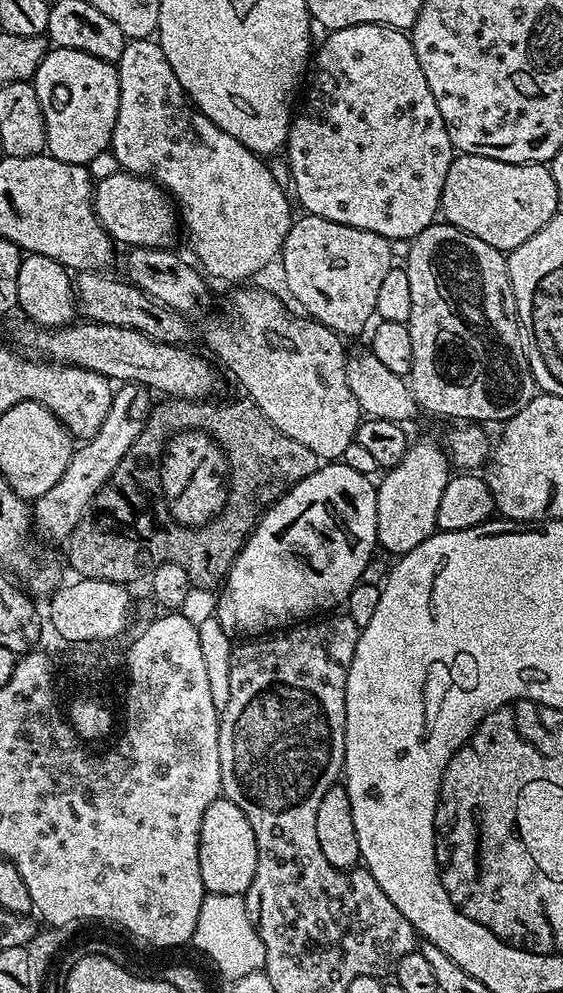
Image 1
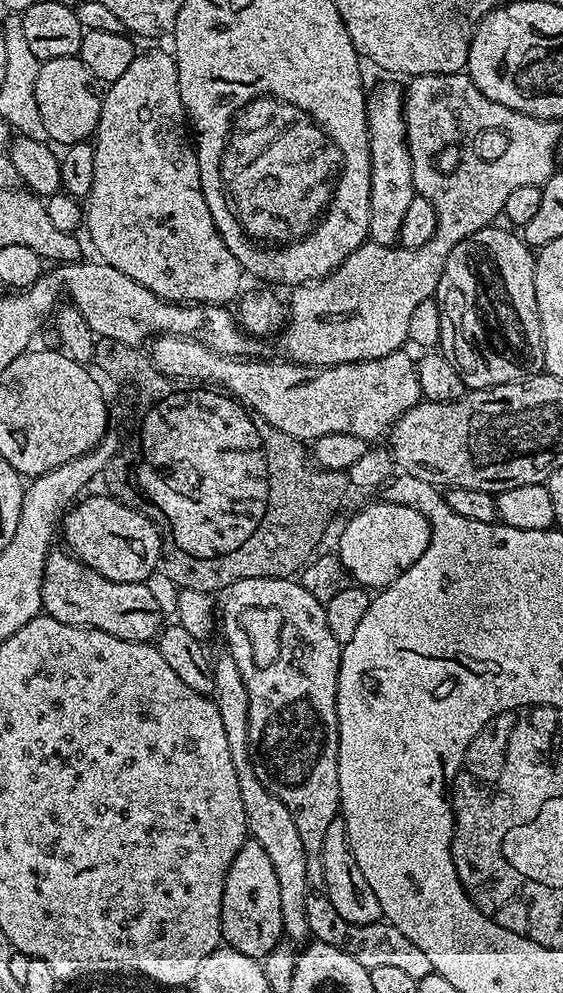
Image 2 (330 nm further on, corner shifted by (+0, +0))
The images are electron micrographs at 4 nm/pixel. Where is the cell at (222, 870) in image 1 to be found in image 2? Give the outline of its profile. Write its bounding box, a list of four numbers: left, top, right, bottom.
[220,838,284,958]

